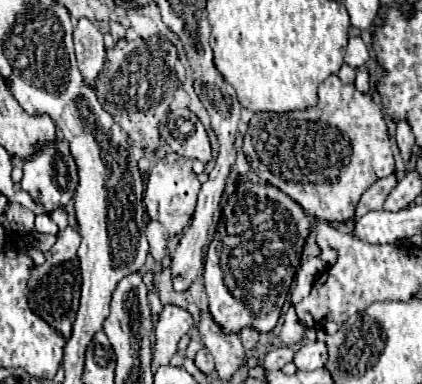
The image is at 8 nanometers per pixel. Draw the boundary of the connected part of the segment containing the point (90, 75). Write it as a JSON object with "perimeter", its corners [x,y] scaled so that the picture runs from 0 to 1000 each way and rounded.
{"perimeter":[[[194,47],[175,78],[175,125],[185,182],[218,234],[227,234],[227,203],[251,161],[251,130],[242,109],[242,83],[204,47]]]}

